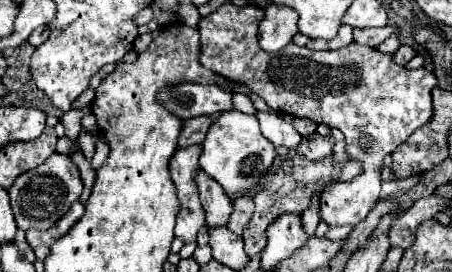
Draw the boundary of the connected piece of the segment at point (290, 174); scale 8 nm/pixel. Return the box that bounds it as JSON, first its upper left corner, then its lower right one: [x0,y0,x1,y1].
[242,154,362,256]

